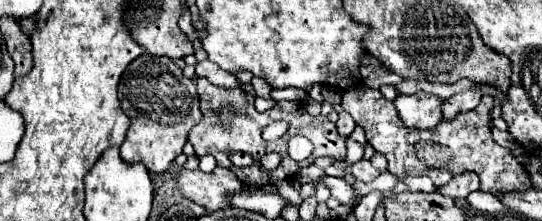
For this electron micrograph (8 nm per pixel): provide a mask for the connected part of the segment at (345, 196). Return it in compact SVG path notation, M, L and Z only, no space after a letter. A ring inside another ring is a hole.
M329 176L329 178L325 178L323 182L331 188L331 196L335 196L341 204L357 204L357 202L359 202L359 198L353 196L351 186L349 186L343 178L333 178L333 176Z

